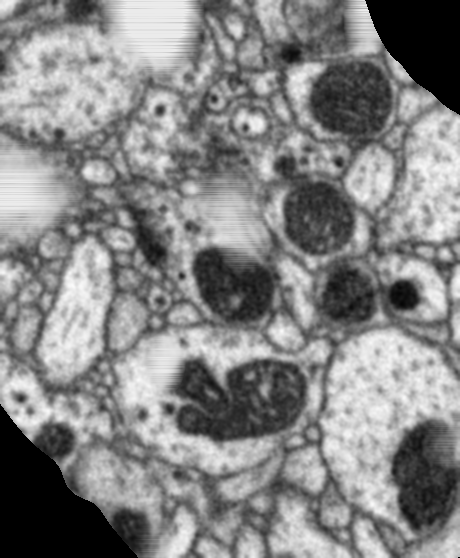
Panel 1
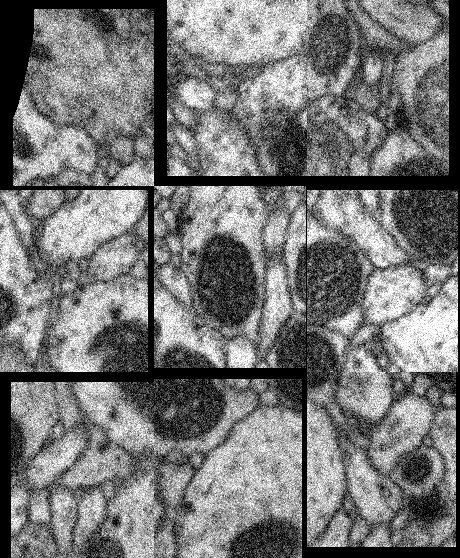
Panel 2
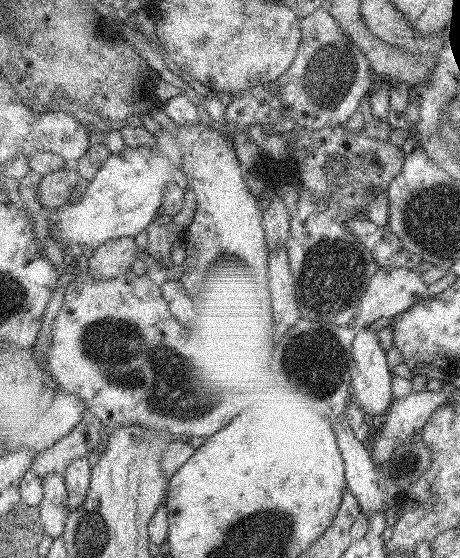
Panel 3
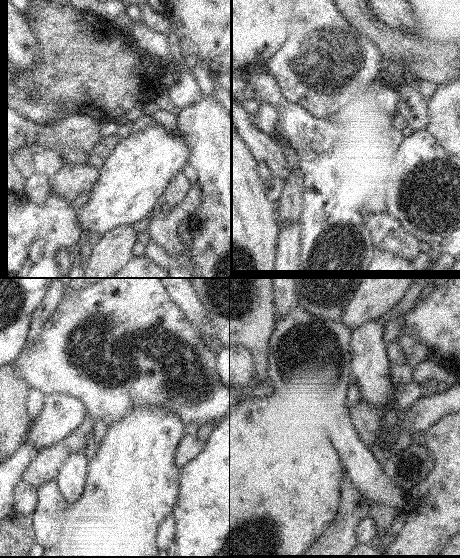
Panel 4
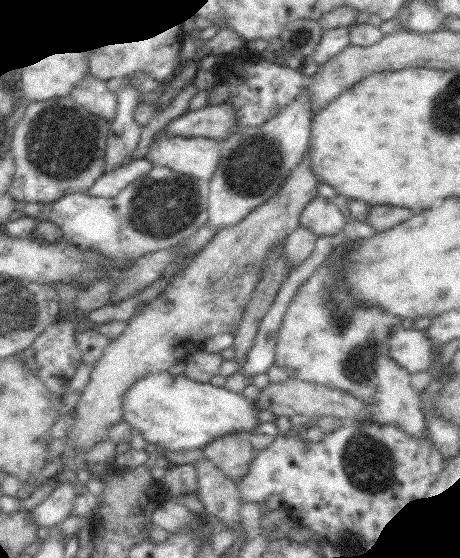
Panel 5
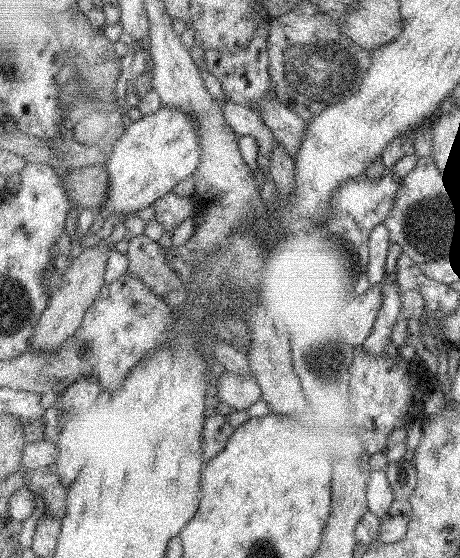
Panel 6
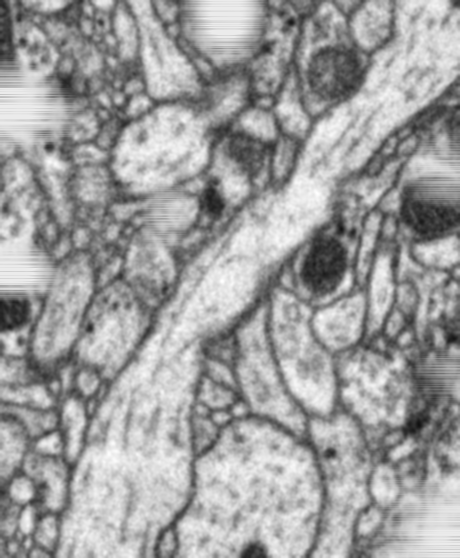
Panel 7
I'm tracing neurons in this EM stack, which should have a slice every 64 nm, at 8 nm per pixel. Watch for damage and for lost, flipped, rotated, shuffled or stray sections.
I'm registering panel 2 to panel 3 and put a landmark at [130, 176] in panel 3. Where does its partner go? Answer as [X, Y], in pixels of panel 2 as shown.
[138, 180]

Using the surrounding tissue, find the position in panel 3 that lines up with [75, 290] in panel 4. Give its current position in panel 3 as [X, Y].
[80, 291]

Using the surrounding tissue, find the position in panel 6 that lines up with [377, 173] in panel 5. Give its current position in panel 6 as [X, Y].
[252, 457]

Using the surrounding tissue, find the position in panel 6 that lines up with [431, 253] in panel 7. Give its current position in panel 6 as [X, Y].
[436, 270]

